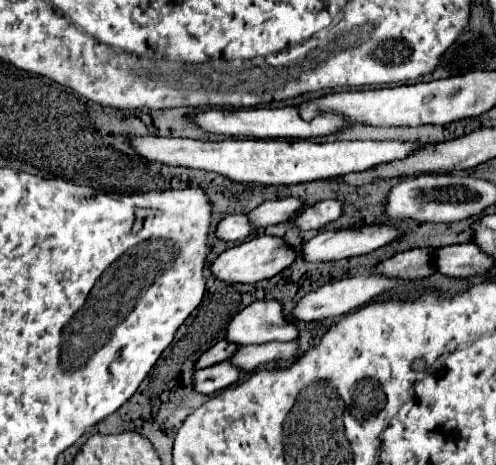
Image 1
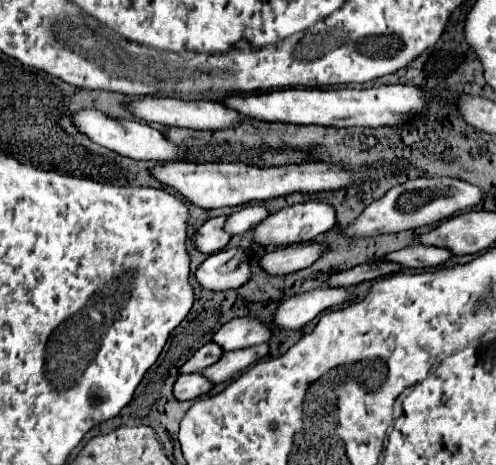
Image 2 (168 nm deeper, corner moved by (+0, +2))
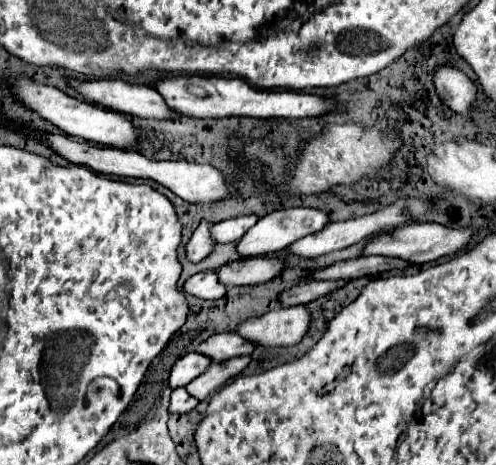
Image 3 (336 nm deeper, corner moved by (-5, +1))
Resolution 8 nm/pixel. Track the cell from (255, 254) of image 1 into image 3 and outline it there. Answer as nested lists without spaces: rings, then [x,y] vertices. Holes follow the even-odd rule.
[[[199,272],[183,284],[183,290],[201,300],[219,300],[227,292],[227,286],[217,280],[215,272]]]

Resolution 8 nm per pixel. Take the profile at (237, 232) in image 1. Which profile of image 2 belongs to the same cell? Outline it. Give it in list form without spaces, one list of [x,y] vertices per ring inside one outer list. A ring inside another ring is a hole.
[[[214,217],[214,219],[208,219],[198,231],[196,231],[196,247],[202,251],[202,253],[216,253],[216,251],[222,251],[228,241],[230,241],[230,233],[224,231],[224,221],[226,217]]]

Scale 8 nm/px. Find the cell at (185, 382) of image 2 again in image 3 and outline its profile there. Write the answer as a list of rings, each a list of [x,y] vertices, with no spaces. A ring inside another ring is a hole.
[[[175,388],[171,394],[171,404],[169,404],[169,412],[171,414],[187,414],[191,412],[199,402],[187,394],[185,388]]]

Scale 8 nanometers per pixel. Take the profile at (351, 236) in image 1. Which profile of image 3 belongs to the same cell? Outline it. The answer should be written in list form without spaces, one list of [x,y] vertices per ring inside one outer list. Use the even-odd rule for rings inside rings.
[[[241,258],[219,268],[217,278],[225,286],[261,284],[275,278],[285,264],[277,258]]]

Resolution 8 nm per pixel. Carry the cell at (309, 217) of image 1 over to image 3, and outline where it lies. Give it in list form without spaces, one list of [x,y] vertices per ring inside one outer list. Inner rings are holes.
[[[315,208],[277,210],[277,212],[271,212],[263,218],[259,218],[257,224],[247,230],[247,234],[237,242],[237,252],[239,252],[241,258],[255,258],[255,256],[279,252],[279,250],[285,250],[295,240],[321,230],[321,226],[325,226],[325,224],[329,224],[329,218],[325,218],[325,214],[321,210],[315,210]]]

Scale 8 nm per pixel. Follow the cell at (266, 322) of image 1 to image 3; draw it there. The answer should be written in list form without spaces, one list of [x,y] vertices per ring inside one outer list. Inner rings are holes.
[[[225,332],[225,334],[213,334],[213,336],[209,336],[209,340],[201,342],[201,346],[197,346],[195,352],[211,358],[211,362],[223,362],[227,358],[251,354],[253,348],[255,348],[253,342],[243,340],[235,332]]]

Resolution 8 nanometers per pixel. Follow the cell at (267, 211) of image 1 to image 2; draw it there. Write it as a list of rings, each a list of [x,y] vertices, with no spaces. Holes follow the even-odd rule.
[[[262,203],[246,205],[244,209],[240,209],[228,217],[224,229],[232,235],[242,235],[242,233],[254,229],[254,225],[262,223],[266,217],[268,217],[268,209]]]

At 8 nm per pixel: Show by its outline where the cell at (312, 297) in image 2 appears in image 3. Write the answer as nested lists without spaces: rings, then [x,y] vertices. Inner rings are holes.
[[[305,306],[275,308],[261,318],[243,322],[235,332],[241,338],[261,346],[295,346],[307,332],[311,316]]]

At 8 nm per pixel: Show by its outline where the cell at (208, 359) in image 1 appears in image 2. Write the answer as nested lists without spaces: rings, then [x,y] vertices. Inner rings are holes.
[[[210,341],[210,343],[206,343],[204,347],[200,347],[200,349],[180,367],[180,373],[198,373],[198,371],[204,371],[206,367],[214,365],[220,357],[222,357],[220,345],[214,345],[214,341]]]

